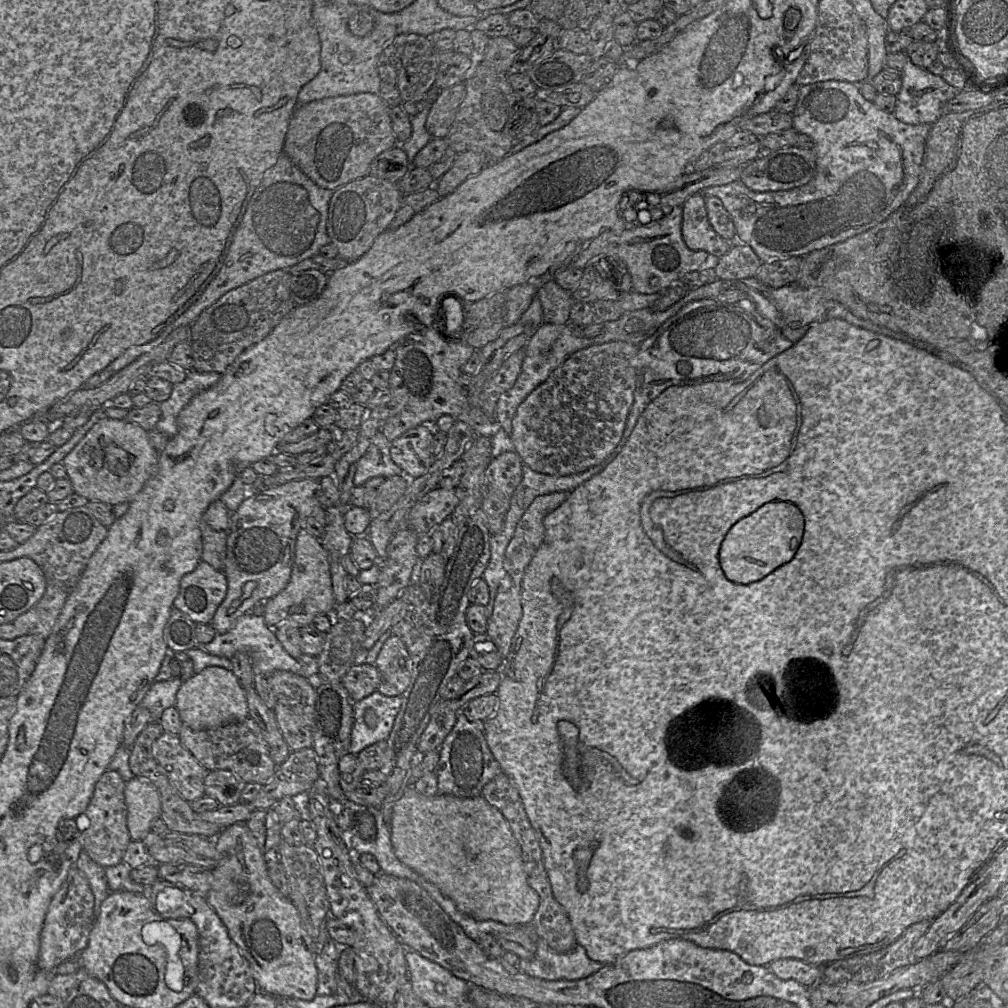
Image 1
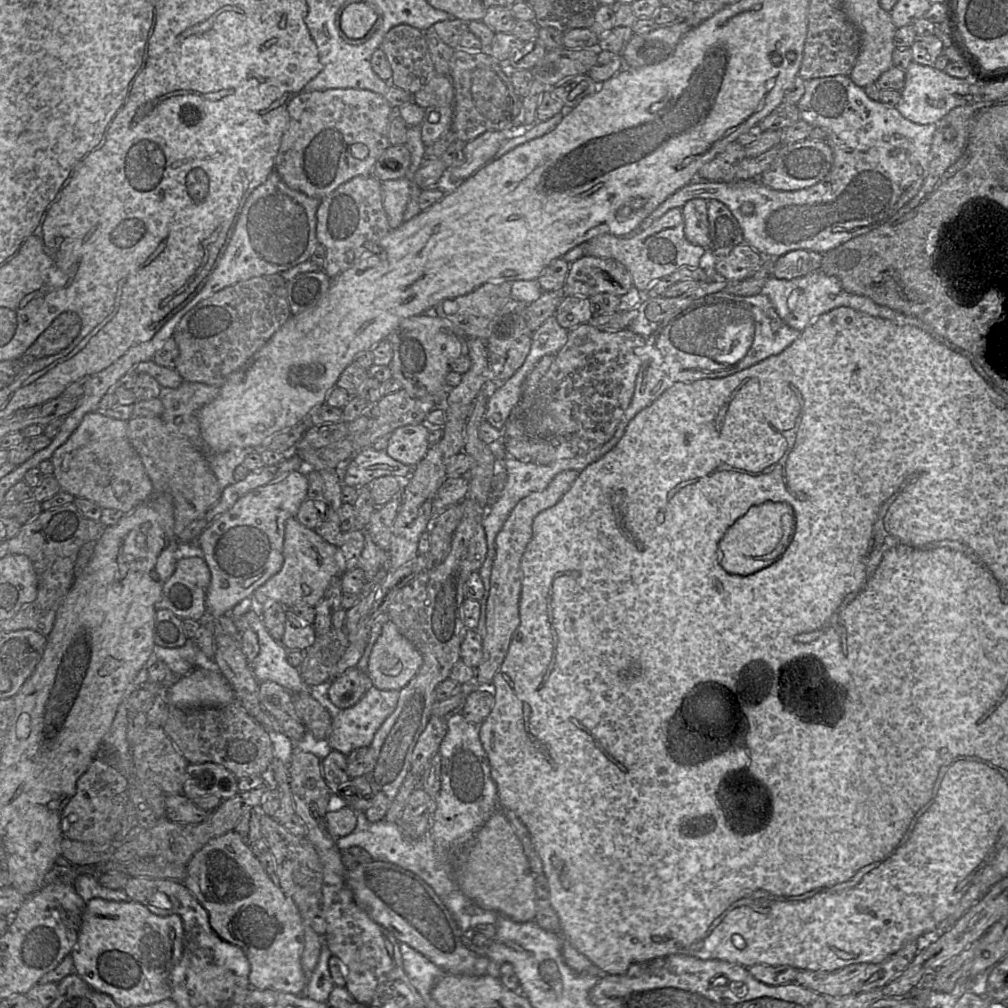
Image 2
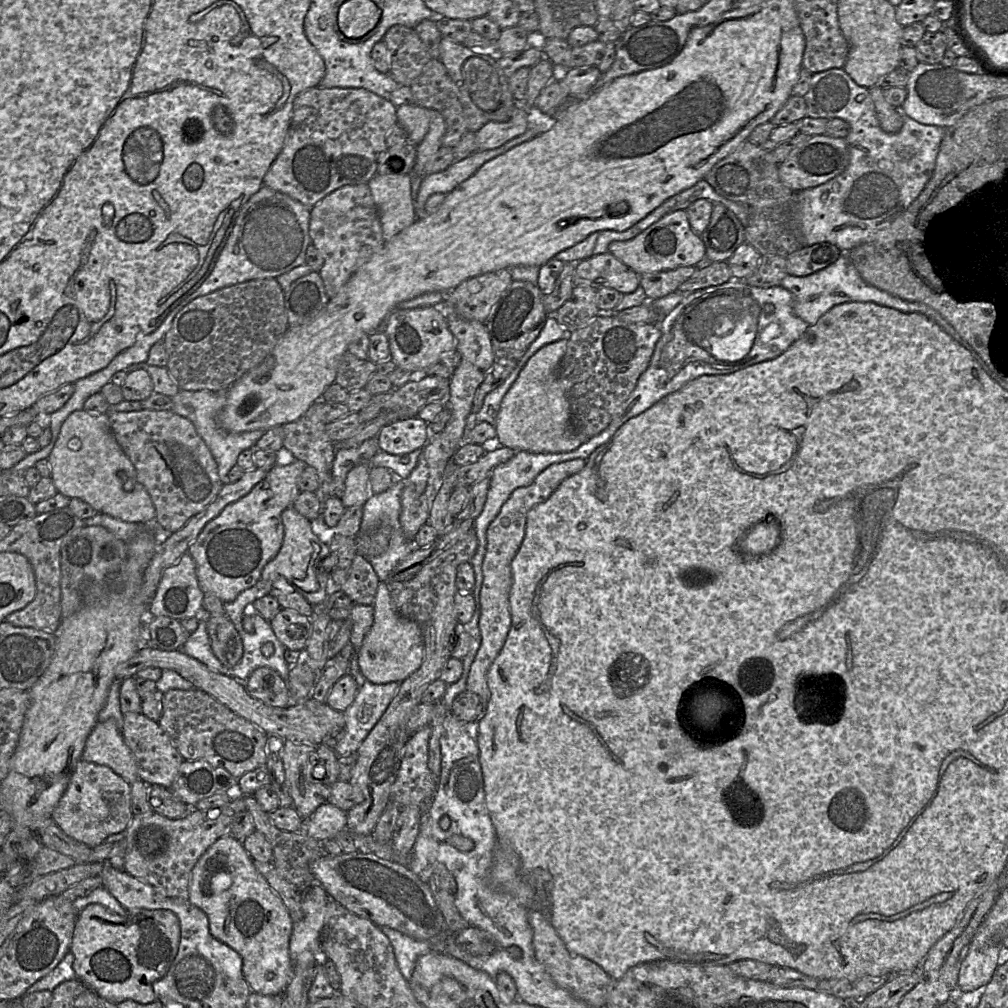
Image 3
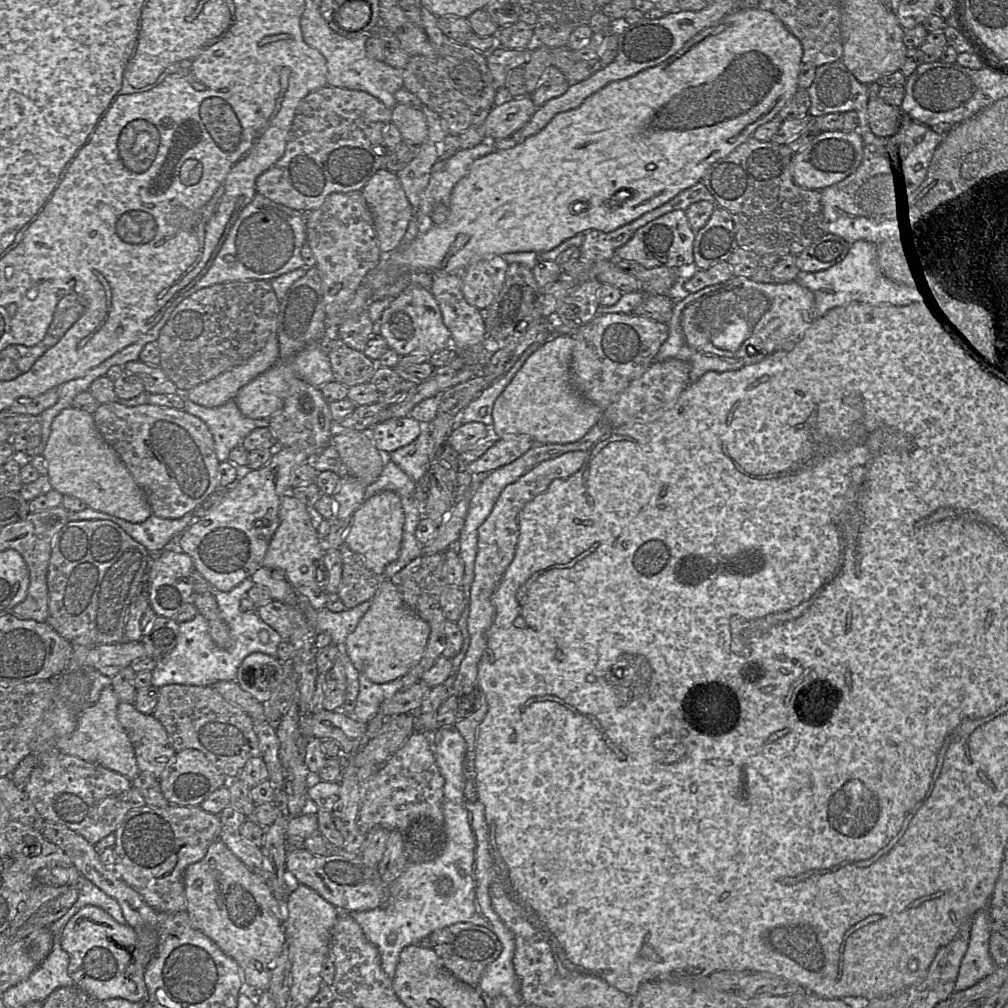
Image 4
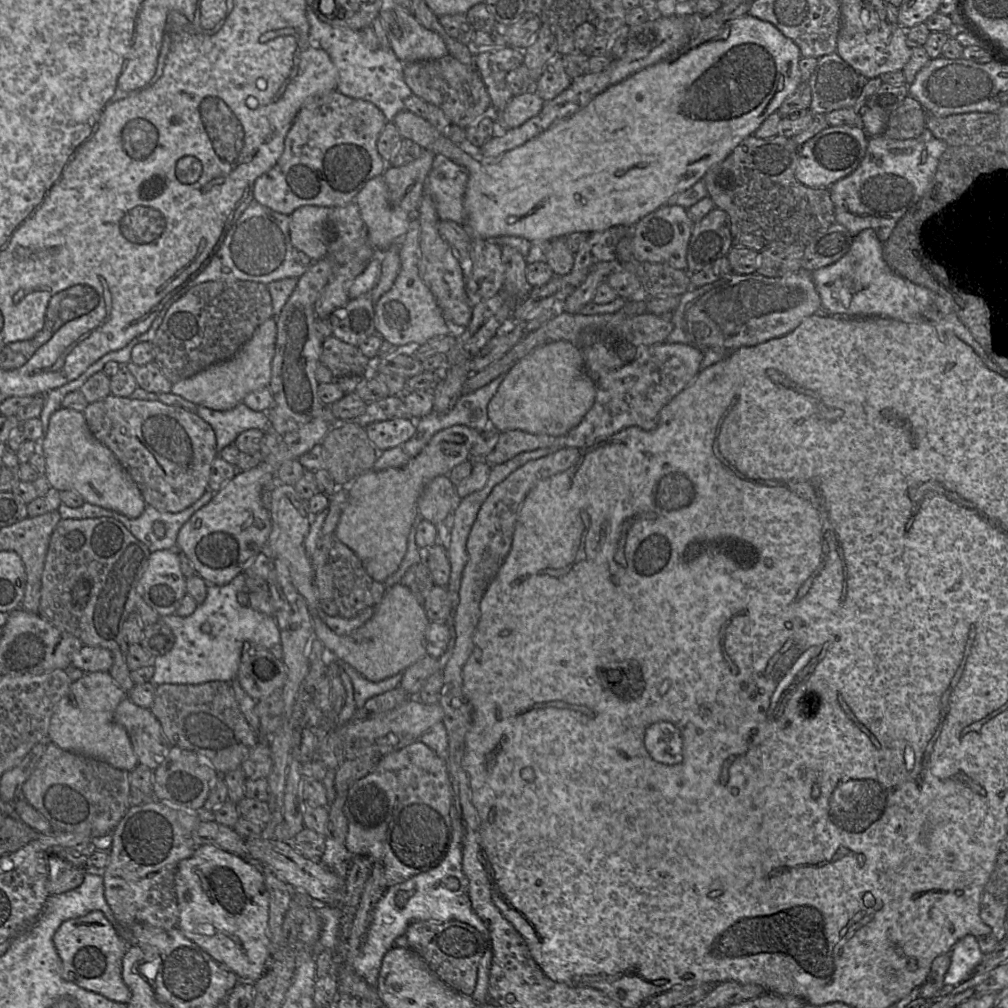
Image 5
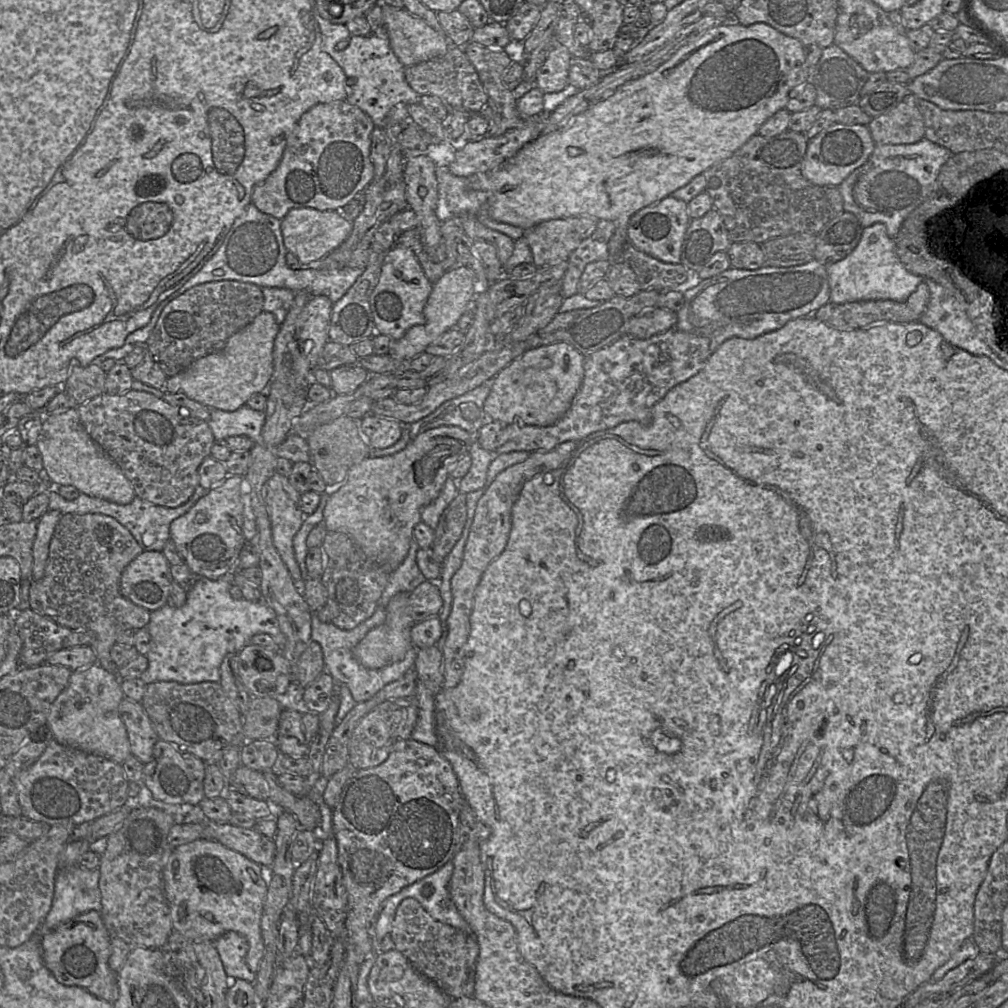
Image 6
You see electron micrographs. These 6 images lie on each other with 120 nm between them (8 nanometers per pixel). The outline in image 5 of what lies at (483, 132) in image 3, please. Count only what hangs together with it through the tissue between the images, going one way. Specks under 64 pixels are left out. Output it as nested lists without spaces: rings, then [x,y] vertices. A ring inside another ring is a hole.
[[[525,93],[513,96],[502,115],[496,116],[500,130],[508,130],[521,126],[530,118],[536,116],[542,109],[544,101],[536,94]]]

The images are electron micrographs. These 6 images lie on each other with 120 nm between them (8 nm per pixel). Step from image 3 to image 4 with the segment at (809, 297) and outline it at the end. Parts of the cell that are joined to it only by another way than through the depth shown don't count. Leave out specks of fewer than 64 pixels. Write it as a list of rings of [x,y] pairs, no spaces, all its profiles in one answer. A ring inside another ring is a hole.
[[[857,240],[850,245],[847,255],[837,264],[818,272],[805,273],[800,271],[795,281],[813,293],[815,299],[815,319],[824,316],[833,308],[847,305],[851,302],[861,302],[873,306],[880,304],[890,304],[893,306],[932,304],[935,306],[936,314],[943,319],[945,325],[961,346],[975,359],[983,358],[969,343],[968,339],[944,307],[924,294],[892,282],[882,274],[877,261],[877,244],[865,240]]]

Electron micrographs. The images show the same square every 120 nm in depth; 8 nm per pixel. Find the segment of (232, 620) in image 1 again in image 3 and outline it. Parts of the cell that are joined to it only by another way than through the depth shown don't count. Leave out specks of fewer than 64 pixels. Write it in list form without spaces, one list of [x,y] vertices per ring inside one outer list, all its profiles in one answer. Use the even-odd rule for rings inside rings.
[[[297,459],[287,465],[273,465],[268,469],[266,477],[248,494],[228,504],[217,517],[206,524],[190,544],[187,552],[196,563],[199,586],[204,593],[211,593],[223,603],[229,603],[234,601],[242,591],[256,585],[264,566],[278,554],[282,546],[284,527],[281,514],[293,505],[300,493],[297,481],[305,467],[306,463]]]

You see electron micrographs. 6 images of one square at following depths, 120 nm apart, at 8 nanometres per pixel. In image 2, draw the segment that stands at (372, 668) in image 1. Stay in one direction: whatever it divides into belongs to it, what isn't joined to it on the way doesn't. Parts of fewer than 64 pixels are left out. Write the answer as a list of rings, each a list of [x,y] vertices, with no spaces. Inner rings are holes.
[[[352,668],[335,677],[325,687],[325,693],[331,703],[341,710],[354,706],[372,686],[367,673]]]

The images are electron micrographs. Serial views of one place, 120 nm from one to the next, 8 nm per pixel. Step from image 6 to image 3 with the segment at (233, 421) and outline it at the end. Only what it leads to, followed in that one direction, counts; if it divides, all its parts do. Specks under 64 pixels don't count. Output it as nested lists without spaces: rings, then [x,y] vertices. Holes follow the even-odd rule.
[[[180,390],[172,397],[172,401],[172,411],[189,419],[194,424],[197,433],[210,449],[218,465],[218,473],[223,484],[228,483],[227,475],[231,468],[237,464],[239,454],[246,449],[254,448],[257,441],[268,430],[258,429],[250,432],[234,433],[228,432],[219,427],[217,423],[217,415],[227,403],[227,391],[213,392],[210,390]]]

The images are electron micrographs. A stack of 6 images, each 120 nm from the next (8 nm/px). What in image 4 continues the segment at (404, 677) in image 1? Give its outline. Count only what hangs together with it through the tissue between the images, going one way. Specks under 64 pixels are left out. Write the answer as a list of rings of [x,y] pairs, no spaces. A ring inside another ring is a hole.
[[[381,578],[371,606],[356,629],[347,636],[347,655],[359,673],[376,684],[402,678],[423,658],[430,626],[403,601],[396,586],[388,578]]]

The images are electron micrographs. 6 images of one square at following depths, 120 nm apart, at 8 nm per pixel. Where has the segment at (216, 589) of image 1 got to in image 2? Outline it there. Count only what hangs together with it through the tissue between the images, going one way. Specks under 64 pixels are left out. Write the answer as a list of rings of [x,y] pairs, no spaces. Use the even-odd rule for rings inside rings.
[[[203,556],[180,558],[174,573],[163,585],[162,598],[156,604],[156,610],[167,609],[183,620],[200,621],[207,612],[206,593],[210,582],[211,572]]]

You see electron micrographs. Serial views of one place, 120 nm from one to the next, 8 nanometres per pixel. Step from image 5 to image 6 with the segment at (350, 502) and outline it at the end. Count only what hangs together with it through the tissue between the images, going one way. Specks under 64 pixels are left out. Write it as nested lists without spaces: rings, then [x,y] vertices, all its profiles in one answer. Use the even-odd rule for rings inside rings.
[[[440,426],[434,429],[427,430],[414,439],[411,439],[407,446],[394,454],[382,456],[382,457],[370,457],[368,456],[360,463],[352,466],[346,478],[339,483],[341,487],[334,491],[329,497],[326,503],[323,518],[325,527],[328,531],[340,532],[347,535],[367,556],[367,558],[378,568],[385,571],[386,573],[393,573],[400,564],[406,558],[411,541],[413,540],[413,530],[415,526],[421,522],[421,510],[435,500],[440,494],[445,481],[449,477],[449,471],[451,467],[465,454],[468,452],[469,447],[473,441],[474,436],[458,426]]]

